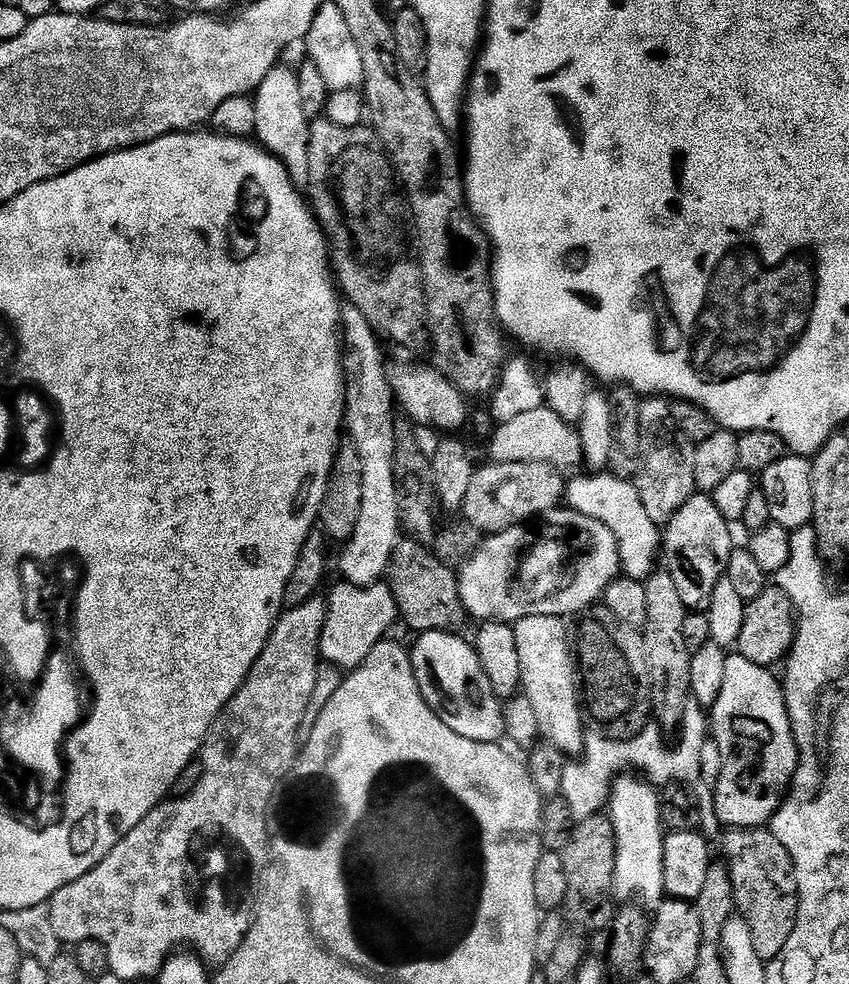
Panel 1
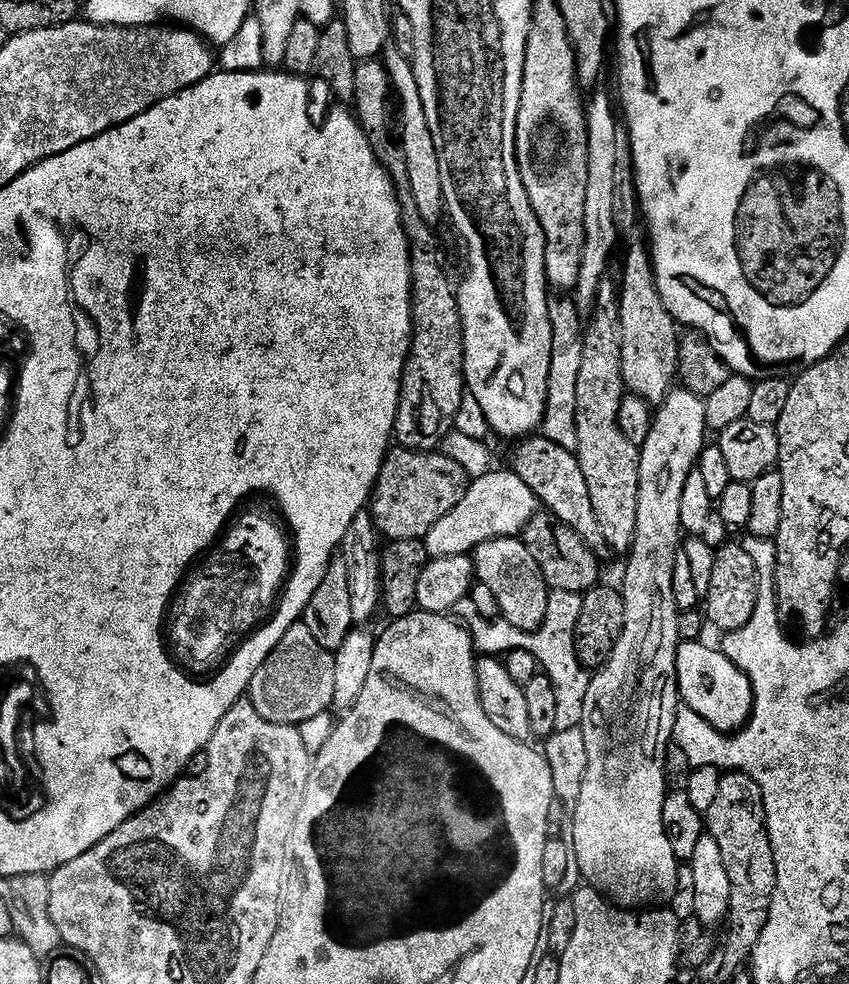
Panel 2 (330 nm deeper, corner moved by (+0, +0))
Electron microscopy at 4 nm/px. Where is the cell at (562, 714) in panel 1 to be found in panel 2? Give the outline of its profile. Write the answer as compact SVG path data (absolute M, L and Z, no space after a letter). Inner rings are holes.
M499 536L497 540L487 540L477 545L471 557L475 579L490 586L490 590L494 590L494 598L498 598L500 616L522 631L534 632L538 629L549 616L550 589L542 570L538 570L538 562L534 562L530 550L526 550L523 539Z

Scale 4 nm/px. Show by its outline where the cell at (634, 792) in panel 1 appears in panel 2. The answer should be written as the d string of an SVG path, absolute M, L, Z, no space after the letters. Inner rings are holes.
M683 386L673 387L672 391L664 400L663 404L655 409L652 416L652 428L649 430L640 449L640 485L638 486L638 524L632 547L627 553L628 565L624 568L624 629L612 647L612 652L607 660L595 669L594 675L589 682L589 689L586 692L585 710L582 723L586 744L586 766L584 780L581 782L581 794L574 801L576 817L572 820L572 836L570 835L570 851L574 857L575 867L580 867L580 872L585 876L587 883L595 888L601 896L607 898L611 903L625 910L644 910L649 906L664 906L669 903L678 886L678 870L681 865L676 859L674 850L670 850L670 838L666 838L666 830L662 822L662 806L670 791L664 771L662 770L662 754L666 754L666 746L673 743L676 730L676 712L682 706L680 698L680 685L676 682L676 651L680 649L682 643L678 634L678 618L680 612L674 602L674 562L682 548L682 529L680 526L680 515L682 514L682 490L686 486L686 478L697 467L701 452L706 447L704 435L709 435L710 429L706 422L706 406L701 397L695 396Z

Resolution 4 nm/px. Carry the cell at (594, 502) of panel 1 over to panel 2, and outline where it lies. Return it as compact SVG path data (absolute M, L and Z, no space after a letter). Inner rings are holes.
M491 470L484 477L473 479L468 485L466 494L454 510L450 510L424 537L422 543L429 557L437 556L467 556L479 544L487 540L497 540L499 536L519 537L530 518L536 516L538 501L536 495L511 470L497 472Z

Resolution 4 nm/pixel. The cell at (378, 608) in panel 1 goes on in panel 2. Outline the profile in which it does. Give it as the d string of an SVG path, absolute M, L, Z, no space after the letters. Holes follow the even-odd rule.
M297 622L286 630L282 642L258 666L246 693L247 699L266 722L300 725L306 718L329 711L333 707L334 674L336 657L314 639L314 634L303 622Z

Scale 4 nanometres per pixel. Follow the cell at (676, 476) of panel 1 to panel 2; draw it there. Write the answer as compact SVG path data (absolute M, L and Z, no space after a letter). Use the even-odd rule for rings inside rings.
M641 223L634 225L635 233L624 242L627 248L624 272L620 277L619 289L619 316L621 322L622 338L622 376L625 389L629 393L640 396L648 405L659 406L663 404L674 387L674 379L679 373L680 363L680 330L661 300L660 292L656 286L655 268L652 264L651 249L647 239L647 233Z

